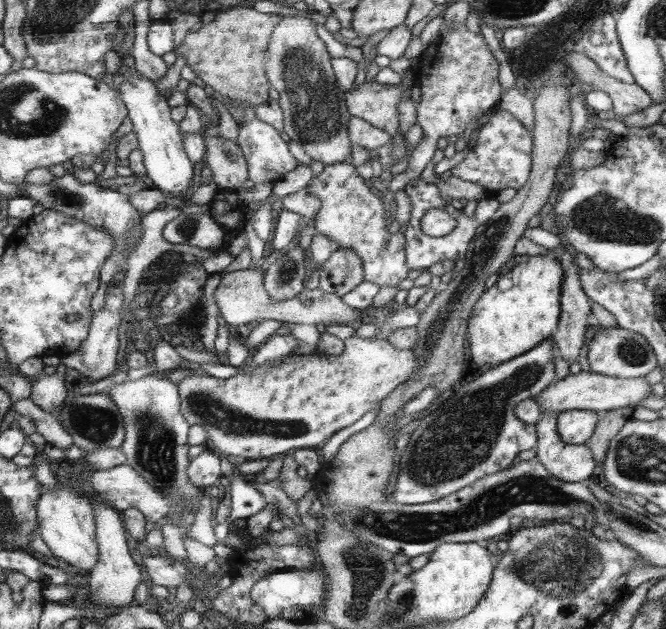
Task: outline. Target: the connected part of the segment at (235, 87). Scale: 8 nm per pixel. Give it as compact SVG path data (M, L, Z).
M235 3L216 13L210 24L189 33L175 53L186 58L186 64L208 86L228 96L236 103L258 105L269 99L271 87L267 77L268 44L275 26L281 22L278 14L267 14L254 5Z

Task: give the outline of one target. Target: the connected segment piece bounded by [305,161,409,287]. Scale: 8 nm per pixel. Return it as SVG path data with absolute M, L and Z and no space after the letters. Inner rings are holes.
M350 161L344 162L344 163L336 163L333 165L325 165L325 166L319 166L317 168L317 172L312 177L312 180L306 185L306 190L310 192L310 194L314 194L314 196L318 196L320 198L321 206L318 210L318 213L315 215L316 217L316 230L326 237L332 242L334 245L334 248L352 248L355 250L356 254L361 257L363 268L364 268L364 277L366 282L372 282L376 286L394 286L396 287L398 285L398 282L402 282L406 276L408 276L408 257L406 257L405 249L403 246L405 246L405 237L402 232L398 232L397 234L388 234L388 230L386 230L386 222L384 222L384 202L376 196L376 194L372 194L370 192L370 188L366 186L366 180L356 172L356 168L352 166L352 163Z

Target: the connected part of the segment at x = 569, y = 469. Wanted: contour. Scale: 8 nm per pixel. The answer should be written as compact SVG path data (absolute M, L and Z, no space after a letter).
M556 413L542 415L535 426L538 438L535 452L552 476L566 482L590 479L597 465L592 451L585 444L570 444L560 438Z

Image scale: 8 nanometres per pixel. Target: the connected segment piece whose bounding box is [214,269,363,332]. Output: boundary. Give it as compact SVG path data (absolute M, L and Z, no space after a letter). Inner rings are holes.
M236 270L228 272L221 276L222 280L214 297L219 308L219 314L223 317L222 323L227 324L230 328L243 331L243 325L248 322L264 320L278 320L283 323L300 323L300 324L325 324L332 323L347 324L358 326L362 324L362 310L348 306L342 301L342 297L323 292L319 287L315 290L304 288L300 294L289 300L273 300L265 290L262 281L262 272L258 270Z

